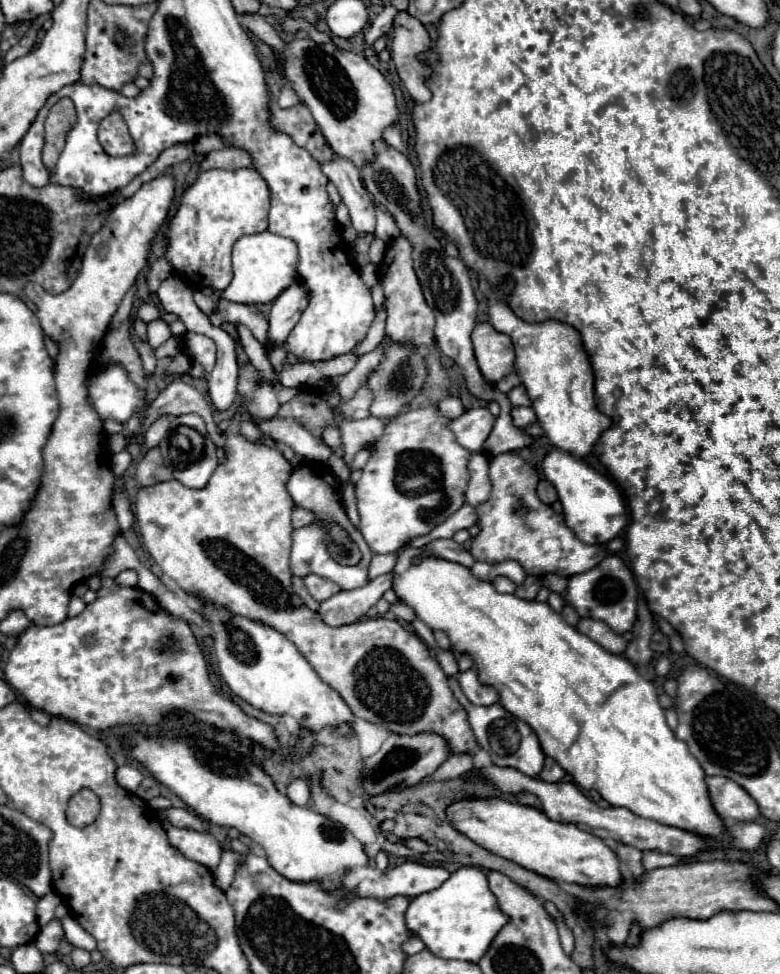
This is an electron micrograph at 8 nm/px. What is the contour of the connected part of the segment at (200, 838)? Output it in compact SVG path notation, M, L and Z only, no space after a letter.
M166 822L164 826L170 838L170 844L178 846L178 850L182 850L186 858L194 862L202 862L204 866L210 866L210 870L214 870L220 864L222 848L208 830L198 832L198 830L188 830L188 828L176 828Z

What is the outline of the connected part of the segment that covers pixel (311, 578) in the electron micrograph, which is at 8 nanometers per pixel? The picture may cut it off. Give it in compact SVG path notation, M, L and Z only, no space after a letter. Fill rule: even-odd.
M308 574L306 578L304 578L304 584L306 584L306 588L310 590L310 594L316 598L316 600L320 600L320 602L324 602L326 598L330 598L330 596L334 596L340 588L338 586L334 586L334 582L330 582L330 580L326 580L326 578L318 578L316 574Z

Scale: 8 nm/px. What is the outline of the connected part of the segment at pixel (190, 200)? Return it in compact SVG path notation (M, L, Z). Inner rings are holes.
M238 168L200 172L198 178L186 186L176 214L168 222L168 246L164 258L178 274L182 274L190 288L224 290L232 282L230 252L234 242L244 234L264 232L268 228L268 210L270 190L256 170Z

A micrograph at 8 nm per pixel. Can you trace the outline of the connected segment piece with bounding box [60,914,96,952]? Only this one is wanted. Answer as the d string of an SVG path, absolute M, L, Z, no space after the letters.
M68 914L60 921L62 928L64 928L64 940L66 940L68 944L72 944L74 948L84 948L84 950L88 950L88 952L96 950L94 938L92 938L86 930L82 930L82 926L76 922L74 916Z

